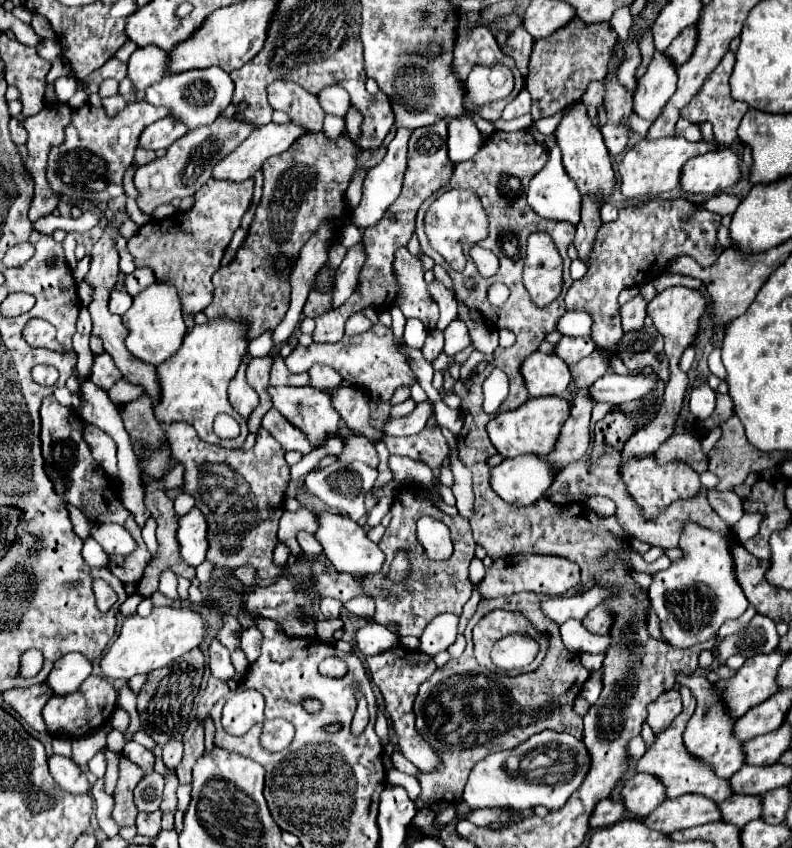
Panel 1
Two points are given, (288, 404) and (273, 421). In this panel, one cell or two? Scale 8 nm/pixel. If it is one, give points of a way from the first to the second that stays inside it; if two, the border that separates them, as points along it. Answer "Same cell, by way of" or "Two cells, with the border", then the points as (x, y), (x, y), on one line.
Two cells, with the border (272, 408), (280, 411), (295, 427), (302, 429), (306, 433), (307, 439), (312, 444), (316, 444)

